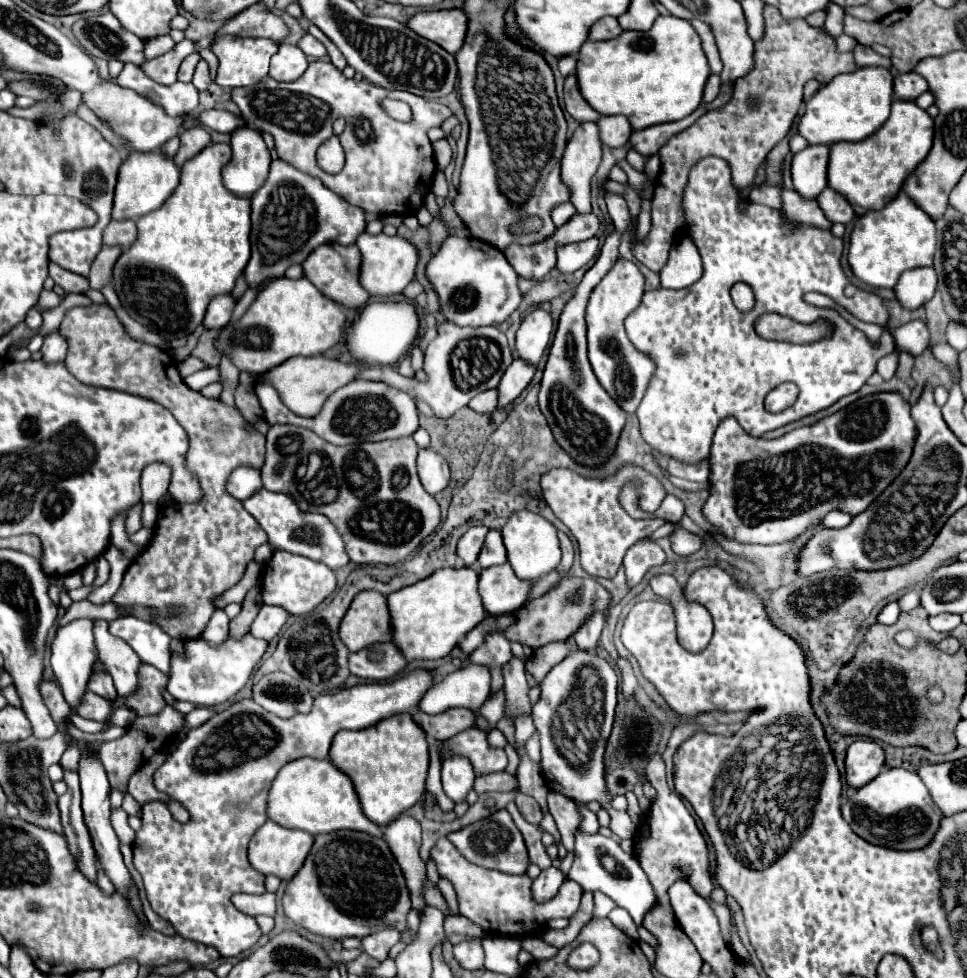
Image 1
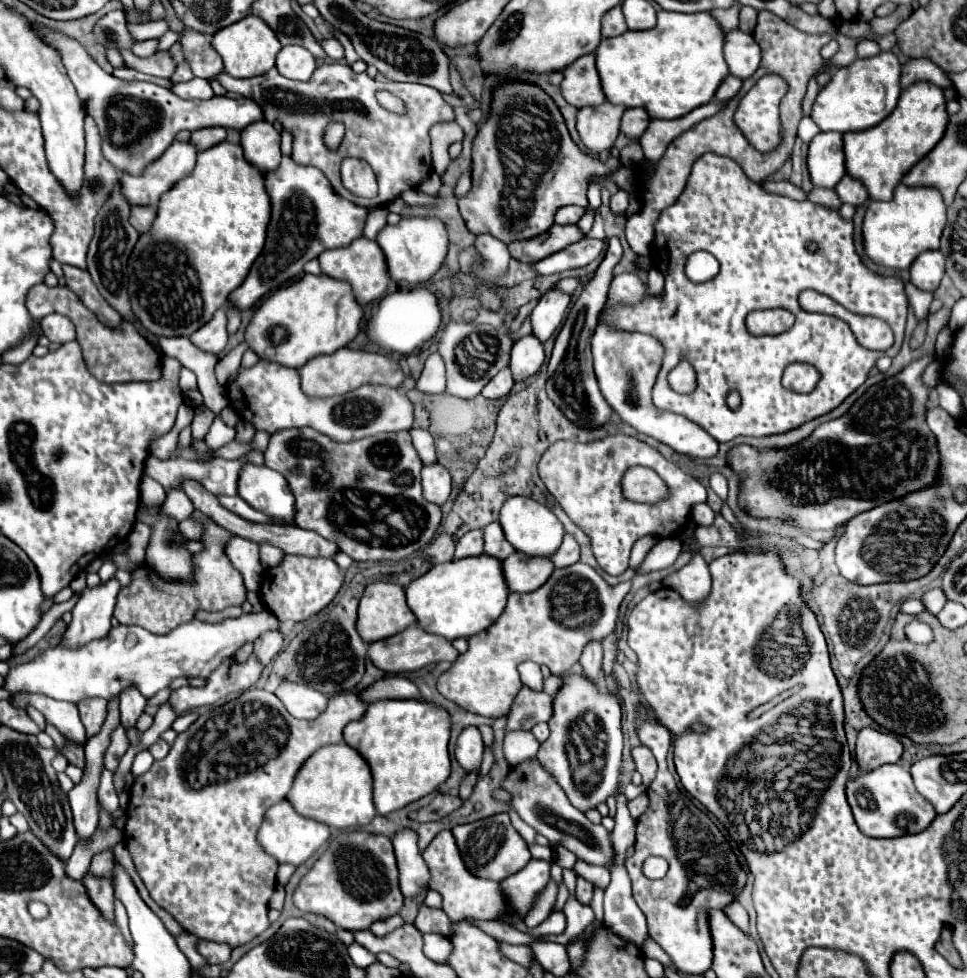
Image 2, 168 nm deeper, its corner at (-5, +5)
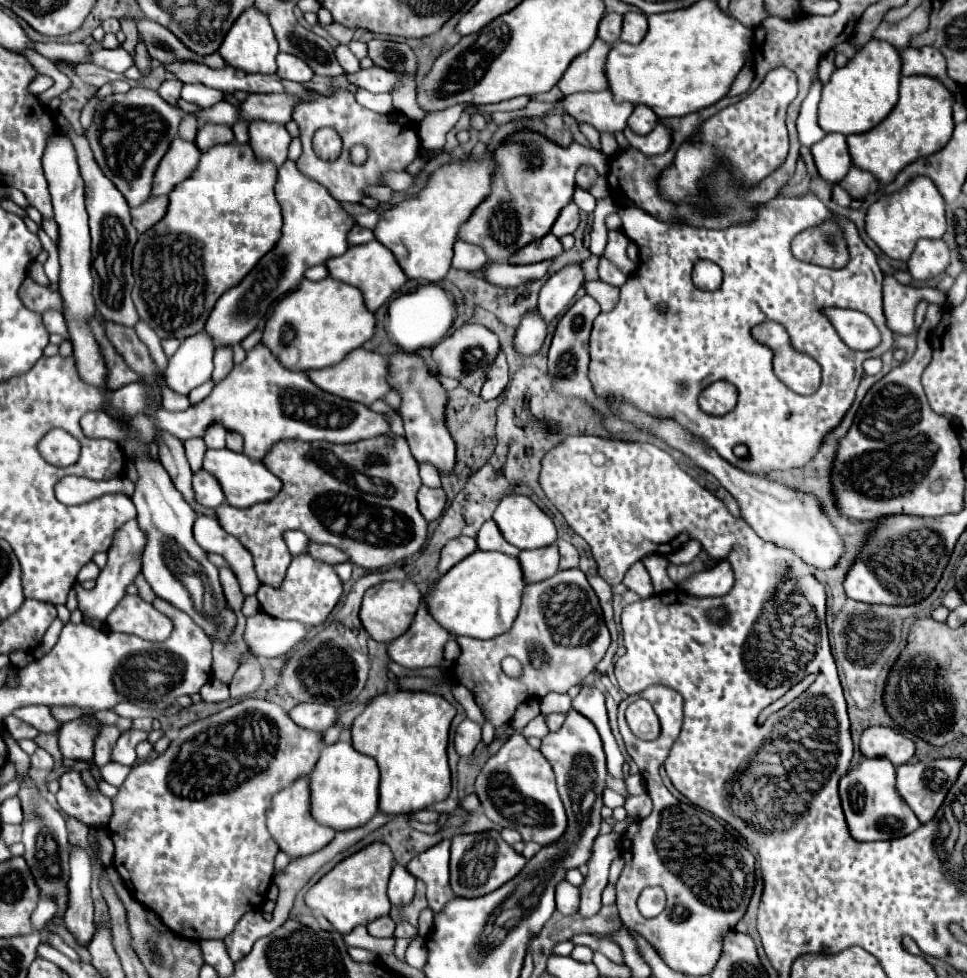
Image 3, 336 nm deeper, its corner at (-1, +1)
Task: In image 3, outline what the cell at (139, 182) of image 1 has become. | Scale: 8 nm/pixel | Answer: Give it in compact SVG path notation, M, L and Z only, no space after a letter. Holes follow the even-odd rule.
M179 137L173 139L169 151L165 153L155 171L151 195L167 195L177 183L181 183L195 171L199 157L201 153L197 151L195 143L187 143Z

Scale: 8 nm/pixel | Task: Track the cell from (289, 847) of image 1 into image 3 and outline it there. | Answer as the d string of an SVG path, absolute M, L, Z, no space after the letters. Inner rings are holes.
M297 779L293 787L279 791L273 797L273 803L267 811L267 829L273 841L279 845L283 853L287 853L291 859L311 855L319 849L323 849L333 837L335 831L331 827L319 825L311 815L309 815L309 779Z

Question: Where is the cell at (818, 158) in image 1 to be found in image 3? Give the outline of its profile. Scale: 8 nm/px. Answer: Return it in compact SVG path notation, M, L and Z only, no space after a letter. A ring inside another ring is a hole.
M827 133L811 147L811 153L819 177L827 183L839 183L851 167L851 155L847 151L845 135L841 133Z

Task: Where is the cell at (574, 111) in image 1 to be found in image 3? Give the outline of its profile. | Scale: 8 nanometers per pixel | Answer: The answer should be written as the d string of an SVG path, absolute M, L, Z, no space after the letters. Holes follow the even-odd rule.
M597 39L593 47L585 51L585 55L577 55L577 59L573 59L569 69L557 83L561 93L567 97L573 93L585 93L585 91L587 93L605 91L607 79L603 73L603 63L607 59L609 49L611 47L607 43L601 43L601 39Z

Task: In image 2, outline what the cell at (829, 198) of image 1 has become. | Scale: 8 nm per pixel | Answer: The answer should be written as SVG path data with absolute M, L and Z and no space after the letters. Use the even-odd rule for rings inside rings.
M845 175L845 177L837 183L835 191L839 193L839 197L841 197L843 203L851 203L851 205L855 205L855 207L859 207L861 203L865 203L865 201L869 199L869 193L867 193L865 185L863 185L859 179L851 177L851 175Z

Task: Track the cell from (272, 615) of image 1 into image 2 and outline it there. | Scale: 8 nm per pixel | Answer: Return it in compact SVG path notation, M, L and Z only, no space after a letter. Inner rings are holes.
M265 633L253 643L253 655L259 659L263 667L271 663L271 659L281 651L283 645L283 633Z

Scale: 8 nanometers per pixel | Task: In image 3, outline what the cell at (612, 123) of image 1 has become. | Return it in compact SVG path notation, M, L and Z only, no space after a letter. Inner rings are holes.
M637 105L627 121L627 125L637 133L637 135L647 135L655 125L657 125L657 115L645 107L645 105Z

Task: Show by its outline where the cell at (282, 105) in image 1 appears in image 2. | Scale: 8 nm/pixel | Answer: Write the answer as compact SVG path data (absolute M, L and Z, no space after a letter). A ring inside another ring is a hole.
M339 63L317 67L309 81L285 79L275 67L253 79L235 79L225 73L215 79L229 93L251 97L261 105L269 123L281 121L283 127L293 133L293 161L321 169L341 197L367 209L393 201L405 189L415 189L431 173L429 129L439 121L455 119L453 107L445 103L443 95L433 87L419 83L379 83L367 77L367 73L355 73L349 65ZM377 91L389 91L399 97L405 103L405 113L383 109L375 97ZM331 121L341 121L345 125L345 139L337 151L329 151L323 143L323 129ZM345 157L357 157L371 165L379 183L377 197L361 199L343 187L339 165Z

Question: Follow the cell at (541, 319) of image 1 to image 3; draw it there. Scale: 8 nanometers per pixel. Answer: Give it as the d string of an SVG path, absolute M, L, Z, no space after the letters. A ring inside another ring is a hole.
M569 265L559 273L551 275L539 293L537 311L541 319L549 325L555 317L559 317L569 307L581 285L583 285L581 265Z

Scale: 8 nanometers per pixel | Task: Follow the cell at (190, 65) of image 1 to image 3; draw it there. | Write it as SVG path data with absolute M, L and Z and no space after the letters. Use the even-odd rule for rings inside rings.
M167 79L167 81L163 81L163 85L159 87L159 95L161 95L165 101L177 105L181 87L183 87L183 83L181 83L179 79Z

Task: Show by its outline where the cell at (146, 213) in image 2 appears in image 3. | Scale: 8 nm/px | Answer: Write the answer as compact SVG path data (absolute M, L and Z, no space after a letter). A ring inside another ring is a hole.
M167 195L163 197L149 197L147 203L141 203L139 207L131 209L131 217L133 217L133 227L139 233L145 233L147 229L151 229L155 223L159 223L167 211Z

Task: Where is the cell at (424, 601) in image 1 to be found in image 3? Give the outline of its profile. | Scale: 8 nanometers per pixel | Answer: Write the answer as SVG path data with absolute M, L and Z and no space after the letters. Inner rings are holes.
M477 549L429 585L423 603L431 617L437 619L437 623L453 637L469 635L475 639L493 639L505 633L517 617L523 587L525 583L521 579L517 557Z

